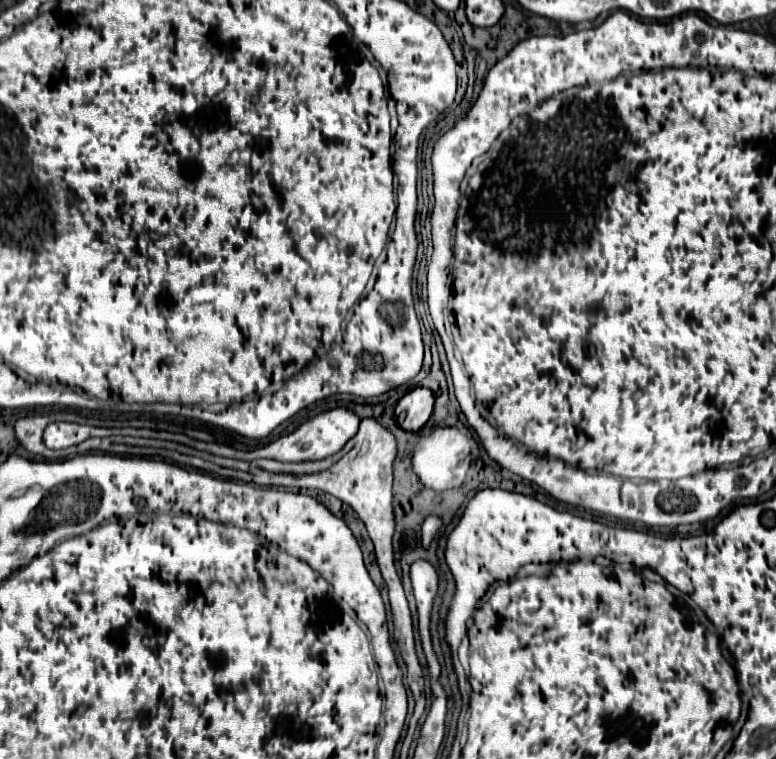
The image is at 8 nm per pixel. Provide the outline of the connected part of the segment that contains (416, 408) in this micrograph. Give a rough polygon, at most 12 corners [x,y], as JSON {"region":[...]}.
{"region":[[416,387],[398,401],[396,423],[418,433],[434,407],[432,391]]}

